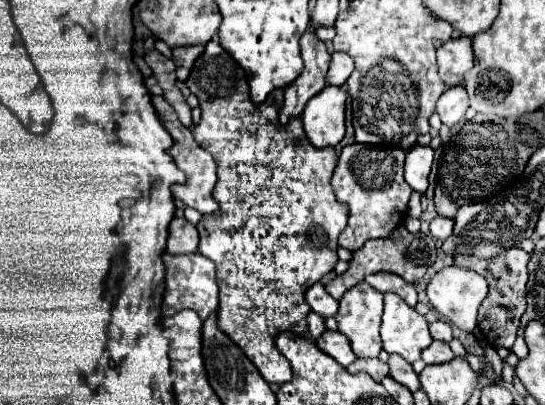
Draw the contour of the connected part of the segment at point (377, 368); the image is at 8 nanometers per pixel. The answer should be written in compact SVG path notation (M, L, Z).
M356 359L350 367L348 367L350 373L368 373L374 381L382 381L386 375L388 375L388 365L382 363L380 359Z

